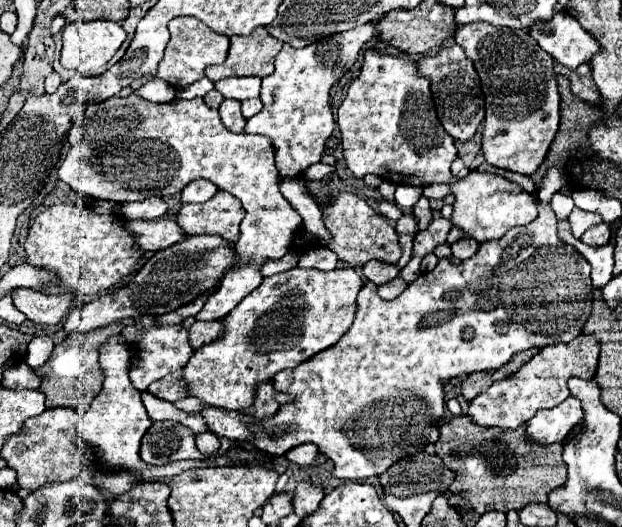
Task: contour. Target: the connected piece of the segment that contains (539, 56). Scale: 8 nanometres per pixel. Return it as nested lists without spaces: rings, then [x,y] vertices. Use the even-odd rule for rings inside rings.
[[[468,22],[454,34],[482,80],[486,118],[482,154],[490,166],[532,176],[544,162],[558,132],[560,96],[552,56],[544,52],[526,30],[498,28],[488,22]]]

